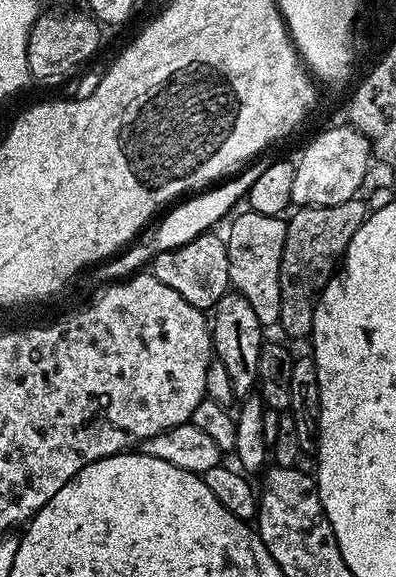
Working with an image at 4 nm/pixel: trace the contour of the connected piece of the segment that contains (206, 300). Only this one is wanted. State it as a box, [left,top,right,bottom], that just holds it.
[150,231,229,311]

